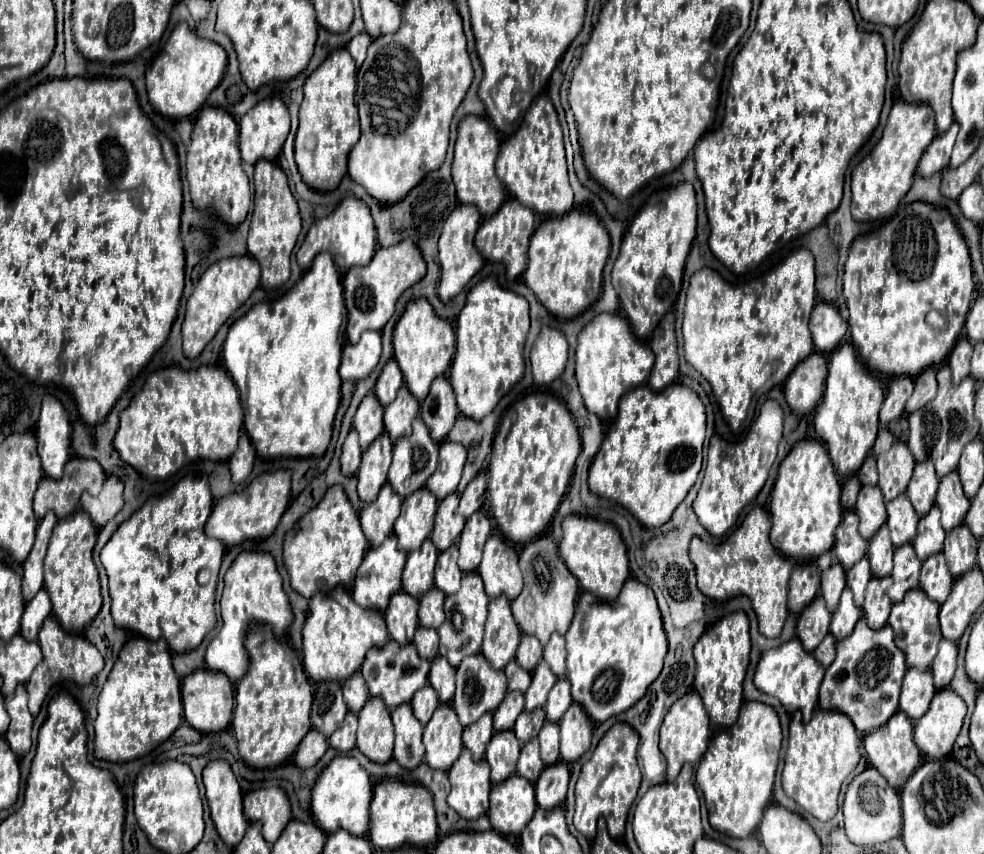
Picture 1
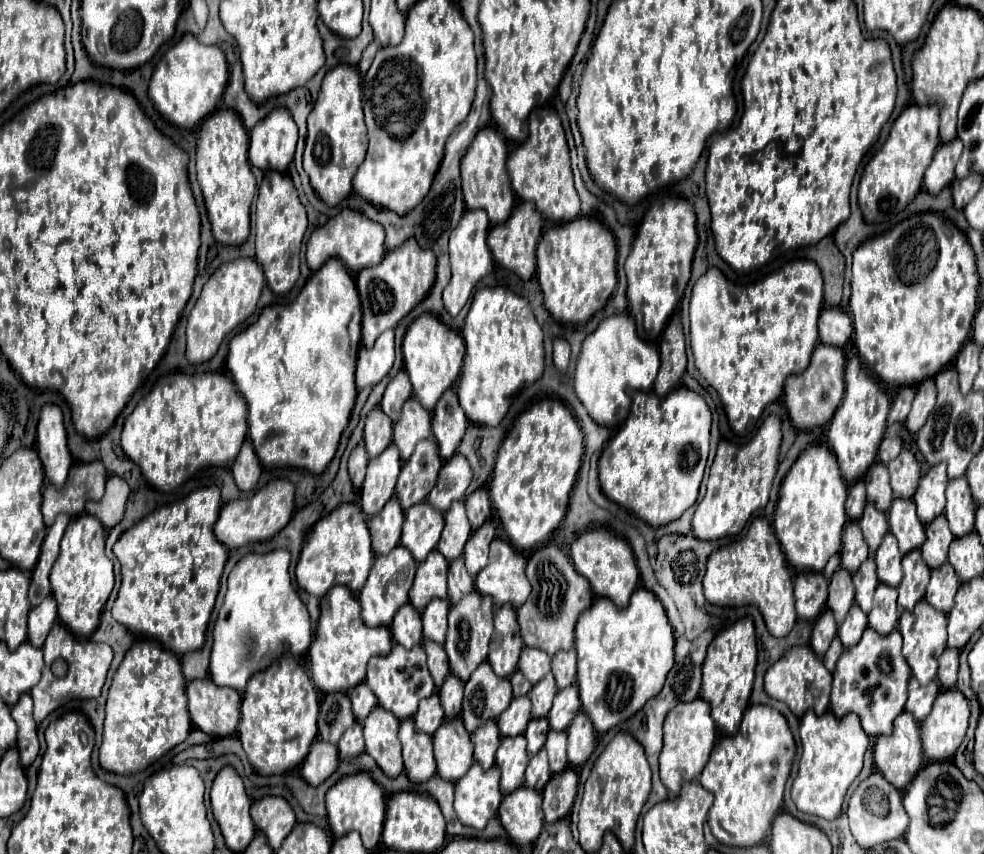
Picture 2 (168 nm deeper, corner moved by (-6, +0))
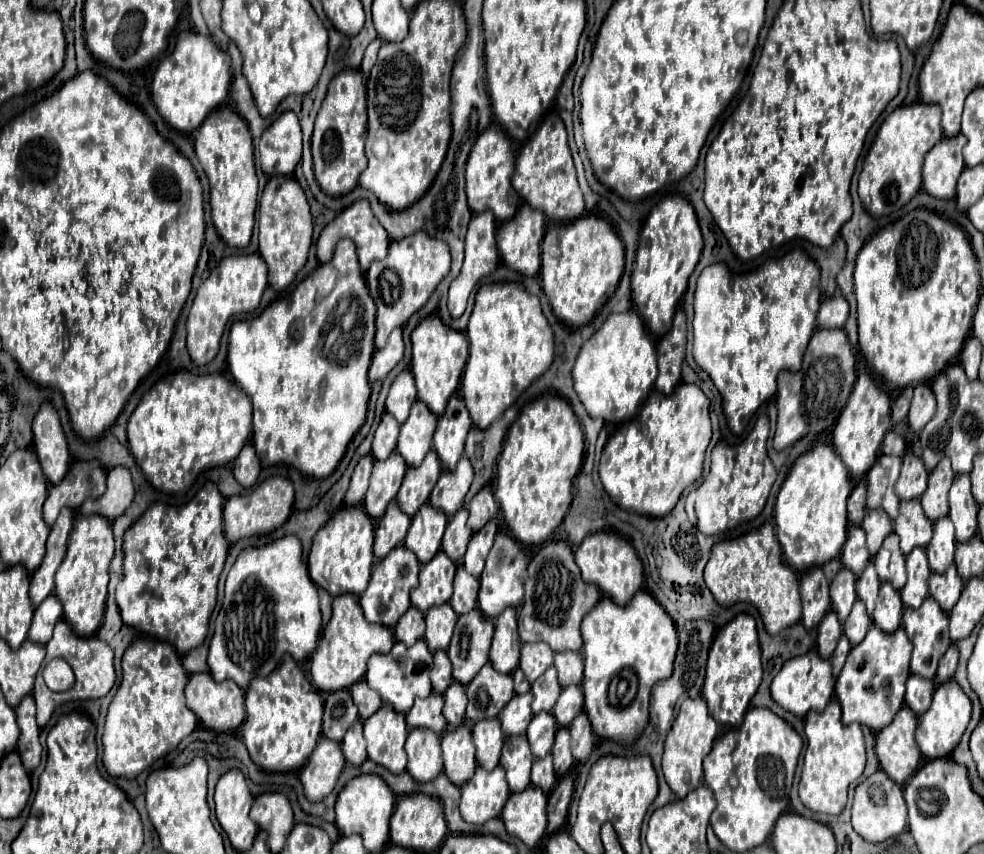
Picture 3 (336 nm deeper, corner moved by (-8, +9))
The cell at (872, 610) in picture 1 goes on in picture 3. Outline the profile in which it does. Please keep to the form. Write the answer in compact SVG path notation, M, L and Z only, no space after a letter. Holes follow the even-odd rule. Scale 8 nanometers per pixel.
M882 583L876 609L872 613L874 625L880 627L884 633L896 631L896 627L902 623L902 611L904 605L900 601L900 593L892 587L892 583Z

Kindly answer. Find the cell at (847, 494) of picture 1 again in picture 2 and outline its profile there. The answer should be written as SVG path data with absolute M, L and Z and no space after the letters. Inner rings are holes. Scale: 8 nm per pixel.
M856 482L848 490L848 500L846 500L846 514L850 520L858 520L864 512L866 506L866 486L864 482Z

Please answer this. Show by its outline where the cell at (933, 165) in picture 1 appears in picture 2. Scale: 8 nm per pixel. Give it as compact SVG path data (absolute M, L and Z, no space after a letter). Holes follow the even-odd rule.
M958 138L938 148L938 152L930 162L930 168L926 168L924 174L924 190L928 194L936 196L942 188L950 186L950 182L954 180L954 168L960 154L962 154L962 142Z

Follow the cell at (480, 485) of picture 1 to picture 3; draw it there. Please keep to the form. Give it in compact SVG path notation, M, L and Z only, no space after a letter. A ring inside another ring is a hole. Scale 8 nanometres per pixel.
M482 487L470 501L468 505L468 511L470 511L470 519L468 519L468 525L470 529L476 533L480 531L498 511L498 503L490 491L490 487Z

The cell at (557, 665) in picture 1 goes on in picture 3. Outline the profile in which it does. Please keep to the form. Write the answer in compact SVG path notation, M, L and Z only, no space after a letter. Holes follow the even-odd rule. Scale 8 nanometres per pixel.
M560 651L560 653L556 653L554 655L554 667L558 671L558 679L560 679L562 687L568 687L572 683L580 685L582 671L584 671L580 651Z

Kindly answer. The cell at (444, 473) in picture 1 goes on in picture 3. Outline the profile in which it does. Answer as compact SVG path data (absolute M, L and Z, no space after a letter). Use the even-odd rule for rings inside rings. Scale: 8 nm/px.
M462 457L452 471L444 469L430 495L432 507L438 507L446 515L454 515L464 503L464 495L470 489L472 475L472 465L466 457Z

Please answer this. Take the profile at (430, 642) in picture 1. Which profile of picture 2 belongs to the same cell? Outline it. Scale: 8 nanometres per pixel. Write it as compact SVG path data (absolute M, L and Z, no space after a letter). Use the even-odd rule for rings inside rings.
M426 640L424 642L424 650L428 656L428 668L432 674L432 680L436 684L436 688L440 688L442 680L446 680L446 676L450 674L450 666L448 666L448 656L444 652L444 646Z

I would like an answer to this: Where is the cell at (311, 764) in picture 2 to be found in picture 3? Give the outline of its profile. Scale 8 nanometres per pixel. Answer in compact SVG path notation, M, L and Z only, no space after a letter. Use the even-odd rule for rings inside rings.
M322 737L300 773L306 797L310 801L322 801L334 789L344 765L346 761L340 743Z

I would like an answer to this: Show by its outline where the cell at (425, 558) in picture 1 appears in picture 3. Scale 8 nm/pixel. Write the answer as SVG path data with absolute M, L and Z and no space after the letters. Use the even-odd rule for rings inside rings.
M440 549L428 563L420 567L418 587L412 589L412 605L422 613L432 605L448 603L452 597L452 581L454 581L456 563L444 555Z

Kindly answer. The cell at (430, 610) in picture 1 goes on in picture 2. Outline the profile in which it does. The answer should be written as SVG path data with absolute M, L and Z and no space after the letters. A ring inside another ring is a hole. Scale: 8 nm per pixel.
M432 600L426 610L422 610L422 622L424 622L424 640L434 640L438 644L444 644L446 640L446 626L448 626L448 600Z

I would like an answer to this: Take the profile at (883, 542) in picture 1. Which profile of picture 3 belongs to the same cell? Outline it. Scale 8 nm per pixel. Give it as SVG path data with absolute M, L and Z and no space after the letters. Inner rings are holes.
M890 533L884 539L880 551L874 555L874 563L876 563L876 571L882 581L890 581L898 591L904 587L906 583L904 555L900 553L898 537L894 533Z

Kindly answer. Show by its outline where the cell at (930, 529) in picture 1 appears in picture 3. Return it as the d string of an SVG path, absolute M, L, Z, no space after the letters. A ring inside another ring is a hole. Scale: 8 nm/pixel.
M940 517L938 521L934 521L934 537L926 547L932 571L944 571L944 567L952 565L954 545L956 545L954 525L950 517Z

